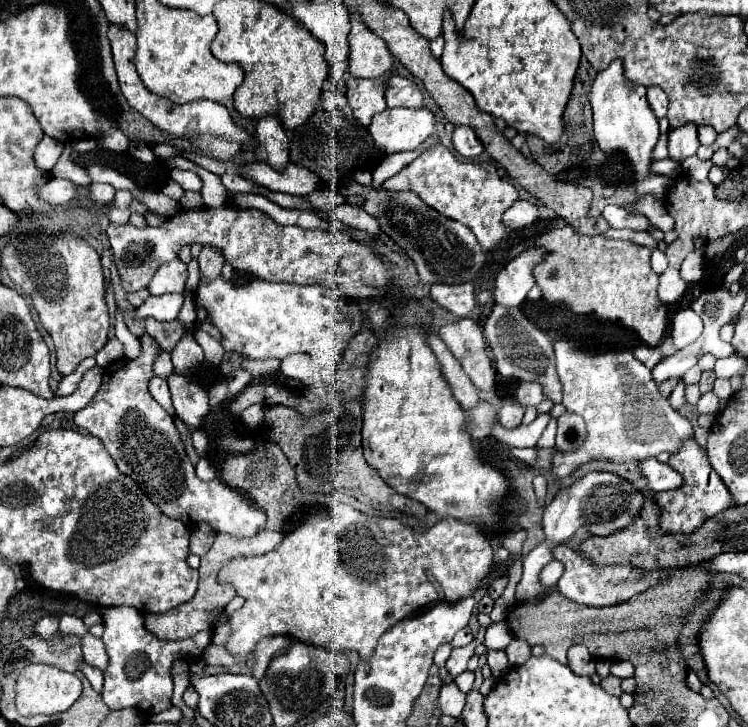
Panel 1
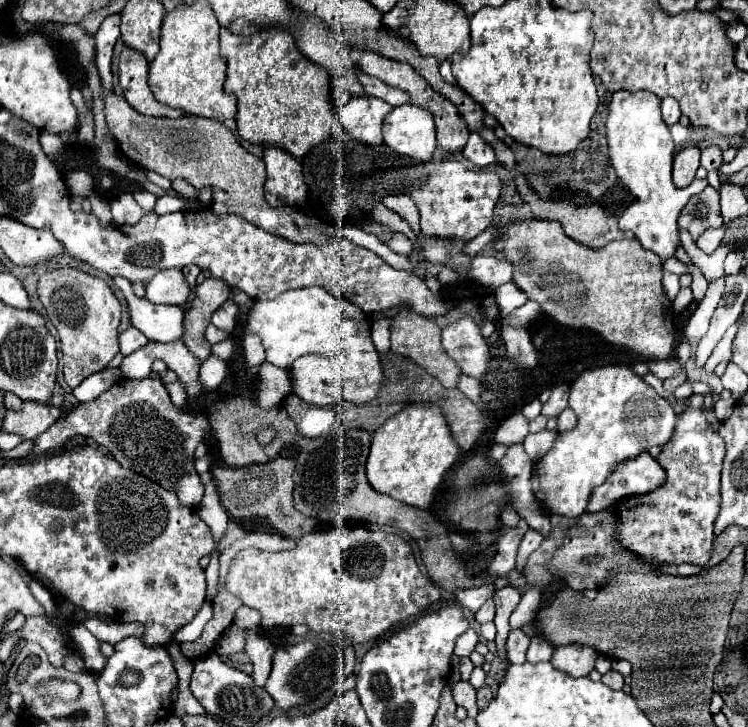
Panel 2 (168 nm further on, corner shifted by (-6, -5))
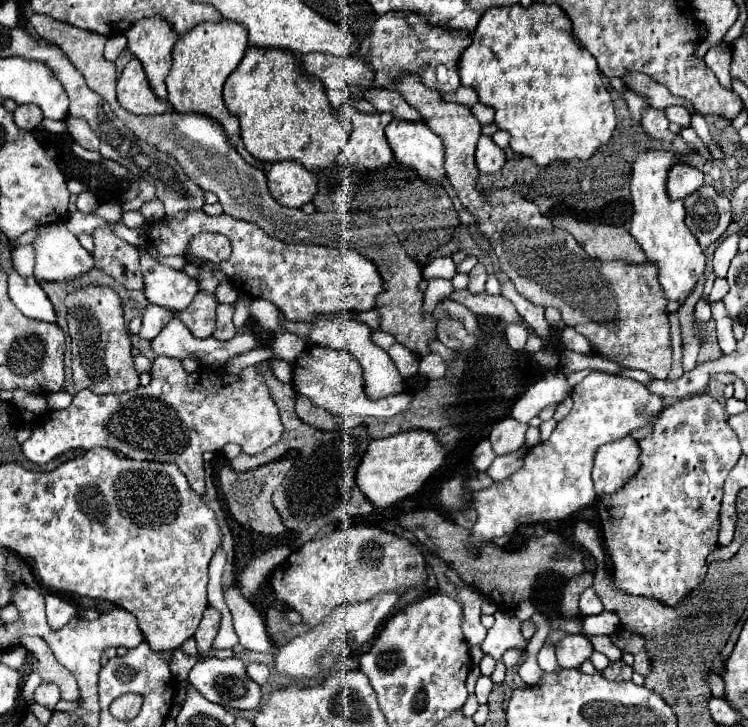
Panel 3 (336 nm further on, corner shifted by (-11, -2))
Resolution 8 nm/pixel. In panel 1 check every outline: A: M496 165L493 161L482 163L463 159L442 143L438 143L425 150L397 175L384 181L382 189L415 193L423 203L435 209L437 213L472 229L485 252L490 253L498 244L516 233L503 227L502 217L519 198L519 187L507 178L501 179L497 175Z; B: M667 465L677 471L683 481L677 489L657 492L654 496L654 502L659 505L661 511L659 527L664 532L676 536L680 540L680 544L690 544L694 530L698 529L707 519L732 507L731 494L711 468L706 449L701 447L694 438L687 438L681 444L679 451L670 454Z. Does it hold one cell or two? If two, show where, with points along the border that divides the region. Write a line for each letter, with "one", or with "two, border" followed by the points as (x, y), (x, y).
A: one
B: one

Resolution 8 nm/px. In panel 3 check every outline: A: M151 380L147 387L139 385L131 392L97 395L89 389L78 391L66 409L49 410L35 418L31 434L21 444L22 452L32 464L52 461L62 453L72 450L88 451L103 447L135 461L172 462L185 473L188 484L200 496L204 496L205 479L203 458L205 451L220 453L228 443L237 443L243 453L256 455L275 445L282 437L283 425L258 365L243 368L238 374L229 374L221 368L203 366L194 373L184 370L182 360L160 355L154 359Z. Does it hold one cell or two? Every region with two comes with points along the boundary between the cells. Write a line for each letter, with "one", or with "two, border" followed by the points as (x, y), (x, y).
A: one

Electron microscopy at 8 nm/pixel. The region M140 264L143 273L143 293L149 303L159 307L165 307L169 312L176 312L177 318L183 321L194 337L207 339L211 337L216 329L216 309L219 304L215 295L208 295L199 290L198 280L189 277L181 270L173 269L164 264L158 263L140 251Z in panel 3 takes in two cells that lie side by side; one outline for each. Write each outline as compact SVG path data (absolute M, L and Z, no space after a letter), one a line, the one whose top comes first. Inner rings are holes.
M142 251L140 257L143 293L148 302L177 314L187 309L199 293L198 280L181 270L161 265Z
M199 290L187 309L177 314L194 337L207 339L216 329L216 309L219 304L215 295Z

